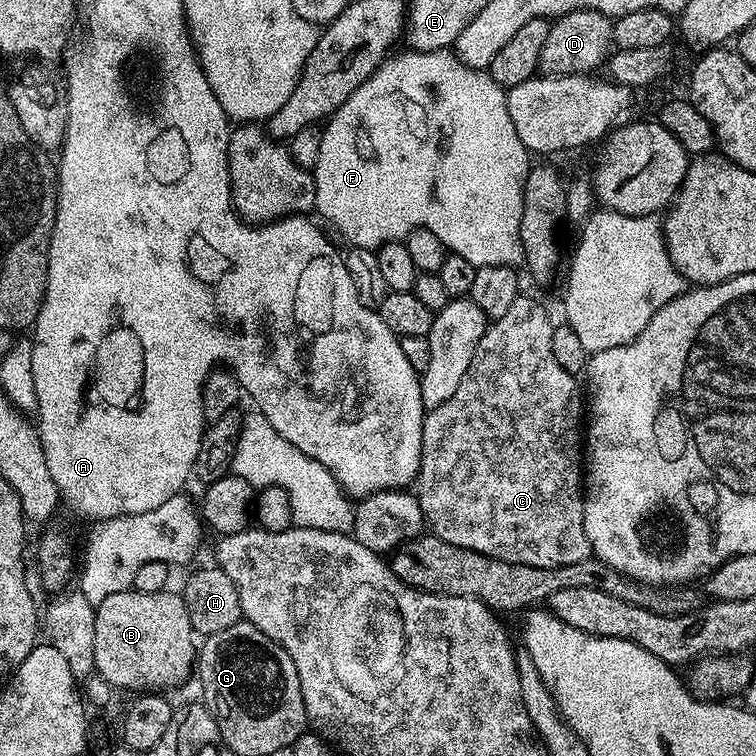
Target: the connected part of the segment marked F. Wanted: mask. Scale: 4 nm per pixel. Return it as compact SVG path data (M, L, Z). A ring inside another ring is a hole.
M411 50L397 51L395 54L389 55L384 63L377 68L375 74L370 78L366 78L366 82L362 82L362 86L358 86L358 90L354 90L354 94L350 94L350 98L346 98L346 102L342 102L342 106L332 116L327 117L326 123L322 128L322 147L318 162L314 169L316 177L316 207L317 213L321 212L346 239L352 248L371 248L373 250L381 248L386 242L394 242L395 240L407 241L409 234L416 228L425 228L434 234L438 234L438 238L442 238L442 242L447 246L449 253L453 256L461 256L466 258L466 262L470 262L476 269L482 266L516 266L523 261L524 251L522 250L522 242L520 241L520 223L522 222L522 198L524 197L524 187L526 186L526 178L528 177L528 169L530 167L530 153L524 147L522 138L518 138L518 134L514 130L514 122L510 120L510 110L508 109L508 93L502 85L494 82L494 78L486 70L478 68L467 68L463 61L459 59L455 51L441 50L438 52L414 52Z

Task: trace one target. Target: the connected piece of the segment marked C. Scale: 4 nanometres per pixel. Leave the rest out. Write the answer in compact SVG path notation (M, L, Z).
M521 294L514 298L514 302L510 302L510 310L506 310L506 314L502 314L502 318L491 321L488 329L484 331L482 342L478 342L478 346L474 350L474 358L470 362L470 366L466 370L466 374L462 374L462 382L458 382L458 390L454 390L454 394L450 394L450 398L446 398L446 402L442 402L442 406L427 409L424 425L422 426L422 458L420 459L420 472L416 475L414 481L414 494L418 498L418 502L422 506L422 514L426 521L427 527L430 529L431 535L442 538L442 542L450 542L450 546L462 546L466 550L477 551L478 554L489 555L490 558L504 559L508 563L522 563L532 567L562 567L570 566L571 563L582 562L590 556L588 547L588 539L586 538L586 530L584 529L584 494L582 491L582 408L580 412L580 392L582 396L582 388L576 385L577 377L573 373L562 370L562 366L558 366L557 360L554 359L554 349L550 347L550 338L554 320L548 317L548 312L535 300L532 296Z

